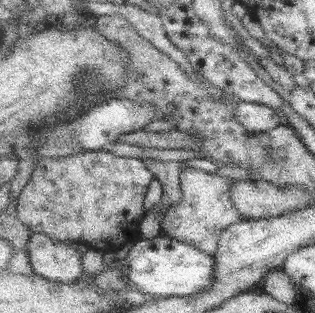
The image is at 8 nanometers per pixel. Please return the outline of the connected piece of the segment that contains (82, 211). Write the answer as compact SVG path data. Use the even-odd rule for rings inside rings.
M84 151L79 154L71 154L65 158L48 158L39 157L38 164L32 178L28 185L24 188L20 195L18 205L19 216L22 226L27 226L31 232L47 234L59 240L59 242L71 242L79 241L80 243L88 244L101 250L101 252L119 252L123 250L127 244L137 244L141 240L141 220L145 218L145 204L147 204L147 194L149 194L149 188L151 188L151 182L155 178L155 174L150 168L145 166L144 160L137 158L121 158L115 154L107 151Z

